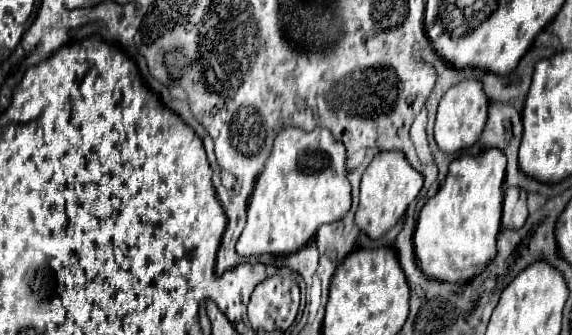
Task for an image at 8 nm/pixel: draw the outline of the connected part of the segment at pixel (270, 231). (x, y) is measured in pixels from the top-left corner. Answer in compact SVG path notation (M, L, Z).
M283 128L273 144L271 158L259 174L253 194L247 206L247 226L237 242L239 256L261 256L261 254L293 254L303 248L317 232L319 226L337 222L351 208L351 184L345 168L345 146L335 140L329 130L315 128L305 132L301 128Z

